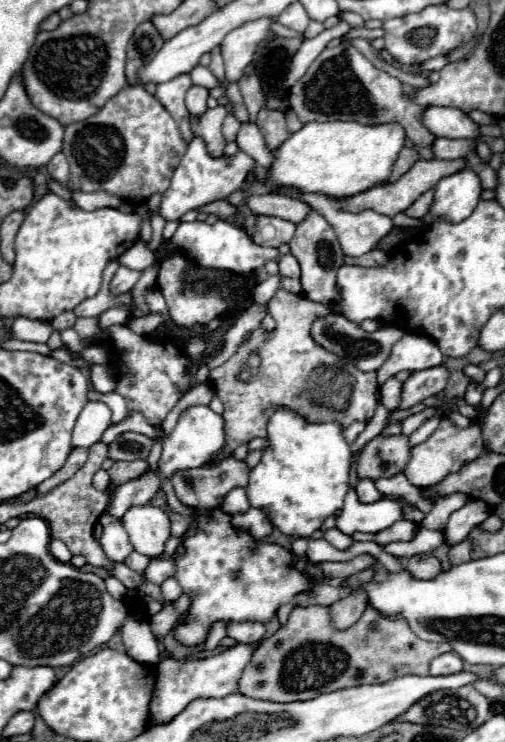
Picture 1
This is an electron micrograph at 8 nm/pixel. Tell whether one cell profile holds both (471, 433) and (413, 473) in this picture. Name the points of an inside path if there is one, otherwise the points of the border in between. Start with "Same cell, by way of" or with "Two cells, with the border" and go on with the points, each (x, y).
Same cell, by way of (440, 454)

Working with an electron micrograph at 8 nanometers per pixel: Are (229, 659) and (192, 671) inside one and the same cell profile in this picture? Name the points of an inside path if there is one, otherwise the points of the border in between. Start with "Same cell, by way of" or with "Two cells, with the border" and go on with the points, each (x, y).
Same cell, by way of (191, 667)

